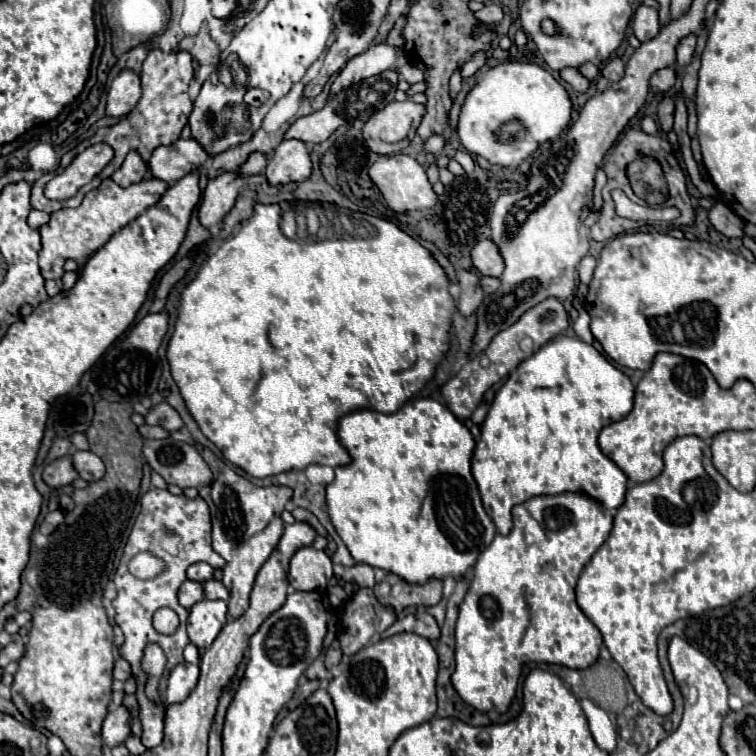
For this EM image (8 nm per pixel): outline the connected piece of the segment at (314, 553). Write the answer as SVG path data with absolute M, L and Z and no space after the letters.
M303 547L293 555L289 567L289 583L295 591L327 589L331 577L333 577L333 565L325 551Z

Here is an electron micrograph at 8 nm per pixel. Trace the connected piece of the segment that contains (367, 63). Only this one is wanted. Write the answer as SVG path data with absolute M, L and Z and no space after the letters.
M387 43L375 45L373 49L367 49L365 53L353 57L345 65L345 69L333 81L331 93L335 95L353 83L359 83L365 77L379 75L383 71L391 71L391 69L399 71L405 63L407 63L407 57L405 57L405 51L401 47L393 47Z

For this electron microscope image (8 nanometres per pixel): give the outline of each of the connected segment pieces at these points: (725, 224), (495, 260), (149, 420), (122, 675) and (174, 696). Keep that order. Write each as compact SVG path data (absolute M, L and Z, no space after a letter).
M715 203L709 211L709 221L713 223L713 227L727 235L727 237L743 237L743 229L741 229L741 219L731 211L729 205L725 203Z
M483 239L471 249L471 265L485 277L499 277L503 273L503 259L491 239Z
M167 403L155 405L155 407L145 415L145 423L147 423L147 425L159 425L159 427L163 427L163 429L167 429L167 431L177 431L177 429L183 427L183 421L181 421L179 413L177 413L171 405L167 405Z
M117 659L115 661L115 669L113 669L113 677L115 679L119 679L119 681L127 681L129 679L129 675L131 675L131 667L129 667L129 663L125 661L125 659Z
M179 663L169 675L169 687L166 689L164 707L171 703L181 703L187 699L191 689L197 685L199 667L191 663Z

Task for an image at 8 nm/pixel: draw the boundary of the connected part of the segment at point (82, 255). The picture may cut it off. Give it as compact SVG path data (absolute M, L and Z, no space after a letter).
M105 179L101 185L93 191L89 191L81 205L75 209L59 209L51 213L51 221L41 227L41 243L43 249L39 251L39 267L45 279L61 279L63 277L63 265L67 259L87 259L93 255L99 247L103 247L113 233L117 233L121 227L131 223L135 217L139 217L147 207L155 205L161 195L165 193L167 183L159 179L141 181L139 185L131 185L127 189L121 189L115 181Z

